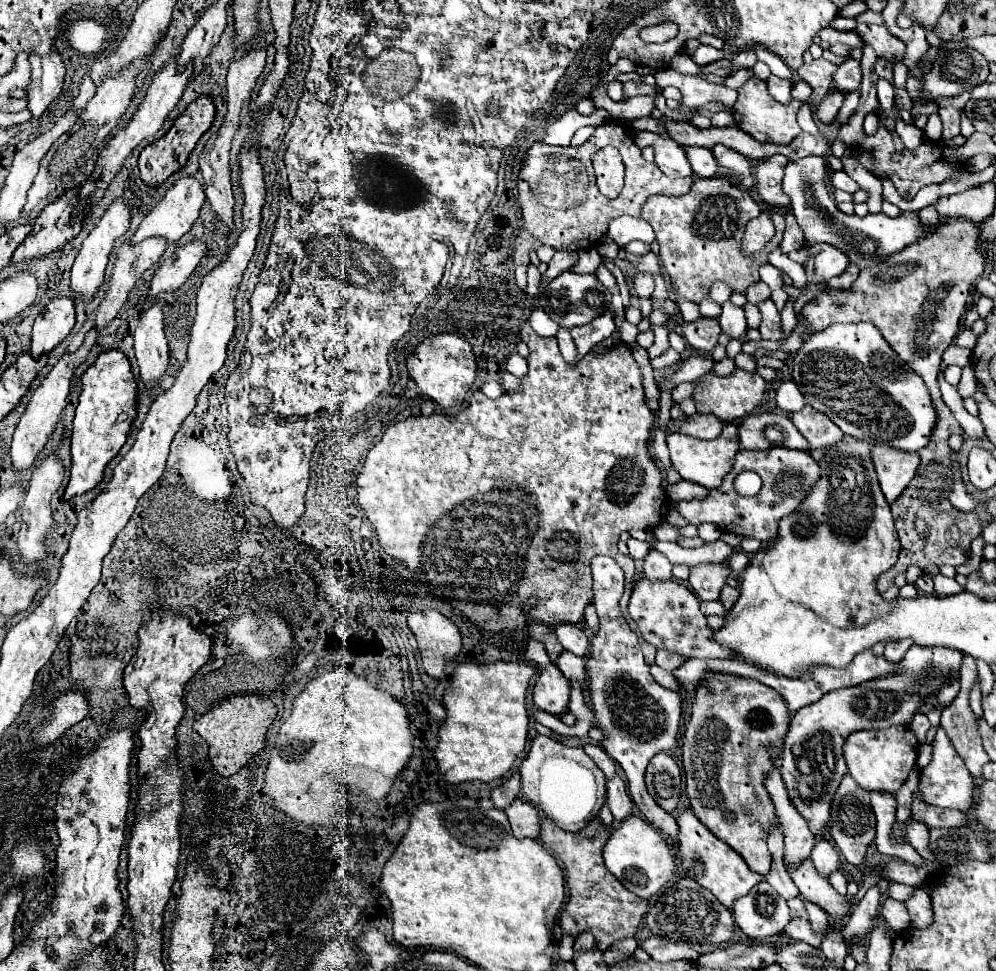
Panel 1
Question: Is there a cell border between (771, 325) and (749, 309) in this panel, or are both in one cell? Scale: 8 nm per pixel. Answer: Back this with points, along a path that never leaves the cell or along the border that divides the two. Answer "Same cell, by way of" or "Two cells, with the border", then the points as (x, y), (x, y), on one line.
Two cells, with the border (757, 304), (757, 307), (759, 307), (759, 311), (762, 315), (761, 325), (758, 329)

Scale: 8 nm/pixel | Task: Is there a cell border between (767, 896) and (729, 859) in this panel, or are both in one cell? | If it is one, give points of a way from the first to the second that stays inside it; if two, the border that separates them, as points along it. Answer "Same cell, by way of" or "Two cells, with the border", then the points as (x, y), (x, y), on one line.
Two cells, with the border (732, 910), (734, 902), (747, 895), (764, 878)

